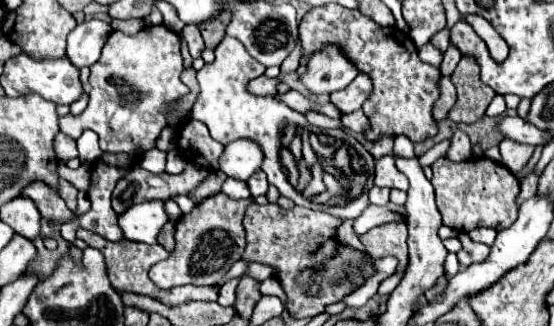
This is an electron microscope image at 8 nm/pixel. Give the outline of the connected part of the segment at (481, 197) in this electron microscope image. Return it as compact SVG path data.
M485 156L465 162L439 158L433 164L433 188L443 224L457 232L469 232L479 226L503 230L517 220L515 198L519 194L519 182L505 166L495 164Z

